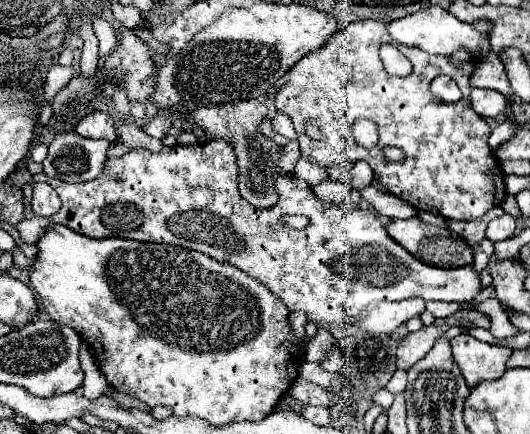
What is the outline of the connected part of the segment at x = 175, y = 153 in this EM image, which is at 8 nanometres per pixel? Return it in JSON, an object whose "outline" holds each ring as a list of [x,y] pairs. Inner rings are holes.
{"outline":[[[210,140],[206,144],[188,148],[166,146],[158,154],[140,148],[118,158],[108,158],[102,174],[96,180],[80,184],[68,184],[62,180],[48,178],[44,174],[36,174],[32,176],[32,182],[50,184],[60,196],[62,208],[50,218],[32,214],[32,184],[24,184],[22,192],[26,216],[16,228],[22,240],[30,244],[34,244],[44,234],[48,222],[56,222],[90,238],[132,238],[140,242],[166,242],[188,250],[198,250],[218,262],[226,262],[240,268],[242,272],[264,284],[274,296],[278,296],[290,312],[304,312],[308,322],[314,322],[316,326],[352,324],[370,302],[378,300],[424,298],[446,302],[472,302],[472,298],[482,290],[480,276],[472,270],[472,266],[438,268],[416,260],[410,252],[402,250],[402,246],[386,234],[374,212],[364,208],[362,212],[356,212],[356,208],[324,202],[312,192],[312,186],[306,180],[300,180],[294,174],[276,178],[276,188],[280,194],[276,206],[256,210],[240,196],[238,186],[234,186],[234,176],[238,174],[236,170],[238,166],[232,146],[228,146],[224,140]],[[282,214],[306,216],[310,224],[304,230],[288,228],[280,222]]]}

